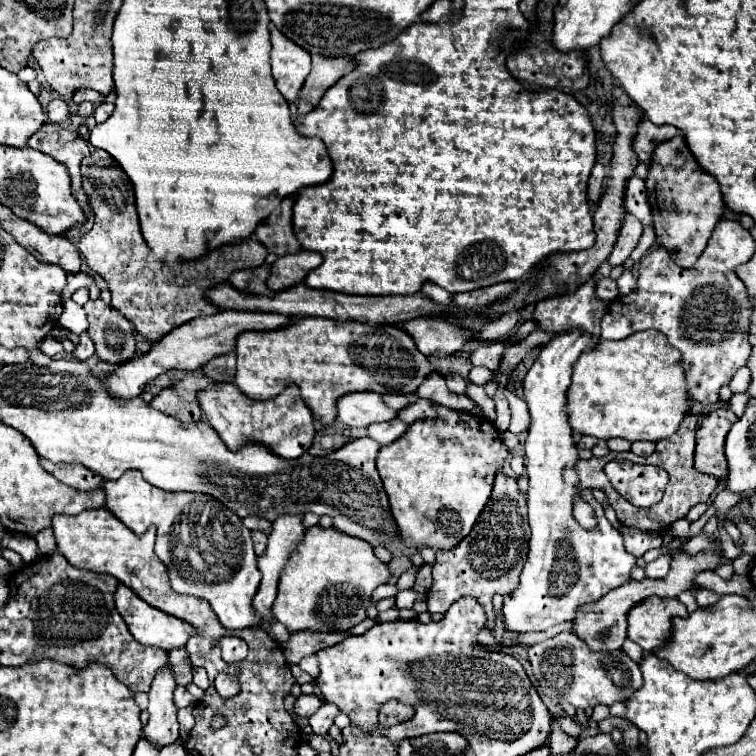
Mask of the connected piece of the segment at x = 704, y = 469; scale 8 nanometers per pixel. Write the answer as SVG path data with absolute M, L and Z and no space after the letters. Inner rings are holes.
M715 409L707 413L697 429L695 469L699 473L723 479L727 475L727 459L723 453L725 437L737 415L731 409Z

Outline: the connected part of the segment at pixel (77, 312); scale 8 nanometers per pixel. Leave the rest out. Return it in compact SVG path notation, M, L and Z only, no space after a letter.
M65 301L63 303L63 315L59 317L59 325L71 329L73 333L81 335L87 329L87 315L83 311L81 305L77 305L75 301Z

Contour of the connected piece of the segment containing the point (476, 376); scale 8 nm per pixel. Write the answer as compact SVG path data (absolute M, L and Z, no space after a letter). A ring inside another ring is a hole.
M474 366L469 373L469 379L475 384L485 385L487 381L493 379L493 373L485 367Z

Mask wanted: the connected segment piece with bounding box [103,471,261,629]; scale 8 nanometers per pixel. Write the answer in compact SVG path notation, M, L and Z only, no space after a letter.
M127 471L115 481L105 481L103 489L107 495L105 507L133 533L143 535L149 525L157 527L157 557L167 567L173 591L209 601L227 629L261 625L251 611L251 599L261 581L251 531L231 509L203 493L169 493L157 489L139 471Z

